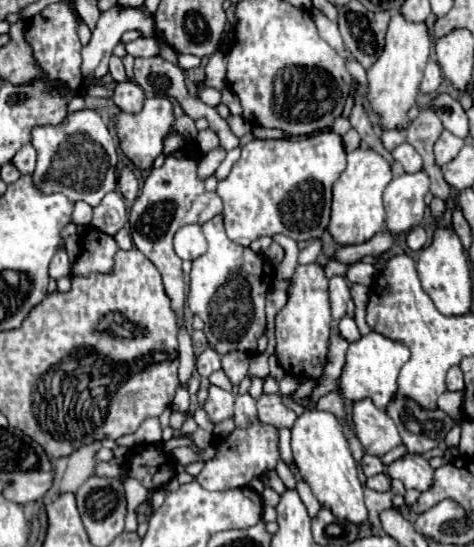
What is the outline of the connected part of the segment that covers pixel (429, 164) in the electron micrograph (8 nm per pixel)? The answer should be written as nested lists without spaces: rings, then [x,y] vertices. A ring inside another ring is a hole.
[[[425,108],[417,116],[417,120],[413,120],[411,126],[407,128],[407,142],[423,158],[423,170],[431,178],[431,192],[435,196],[447,200],[449,198],[449,184],[445,182],[441,168],[435,162],[435,154],[433,154],[433,146],[435,146],[437,138],[441,136],[441,132],[443,132],[443,124],[441,124],[439,116],[431,108]]]

